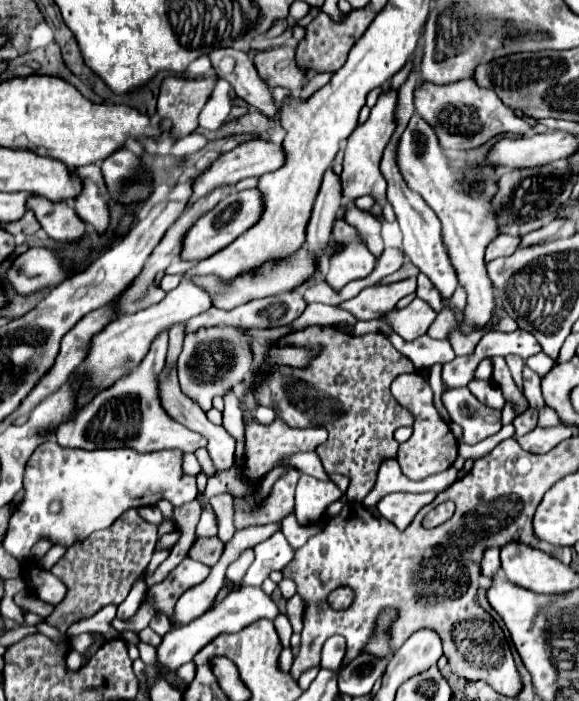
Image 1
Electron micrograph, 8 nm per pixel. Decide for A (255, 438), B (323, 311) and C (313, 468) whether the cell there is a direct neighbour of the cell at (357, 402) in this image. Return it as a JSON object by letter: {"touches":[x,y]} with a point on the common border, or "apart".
{"A":{"touches":[306,427]},"B":{"touches":[315,324]},"C":{"touches":[321,463]}}

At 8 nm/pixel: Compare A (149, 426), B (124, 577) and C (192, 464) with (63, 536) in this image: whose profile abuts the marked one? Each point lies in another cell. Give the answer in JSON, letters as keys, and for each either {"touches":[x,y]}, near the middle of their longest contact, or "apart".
{"A":{"touches":[115,448]},"B":{"touches":[105,528]},"C":{"touches":[183,470]}}

